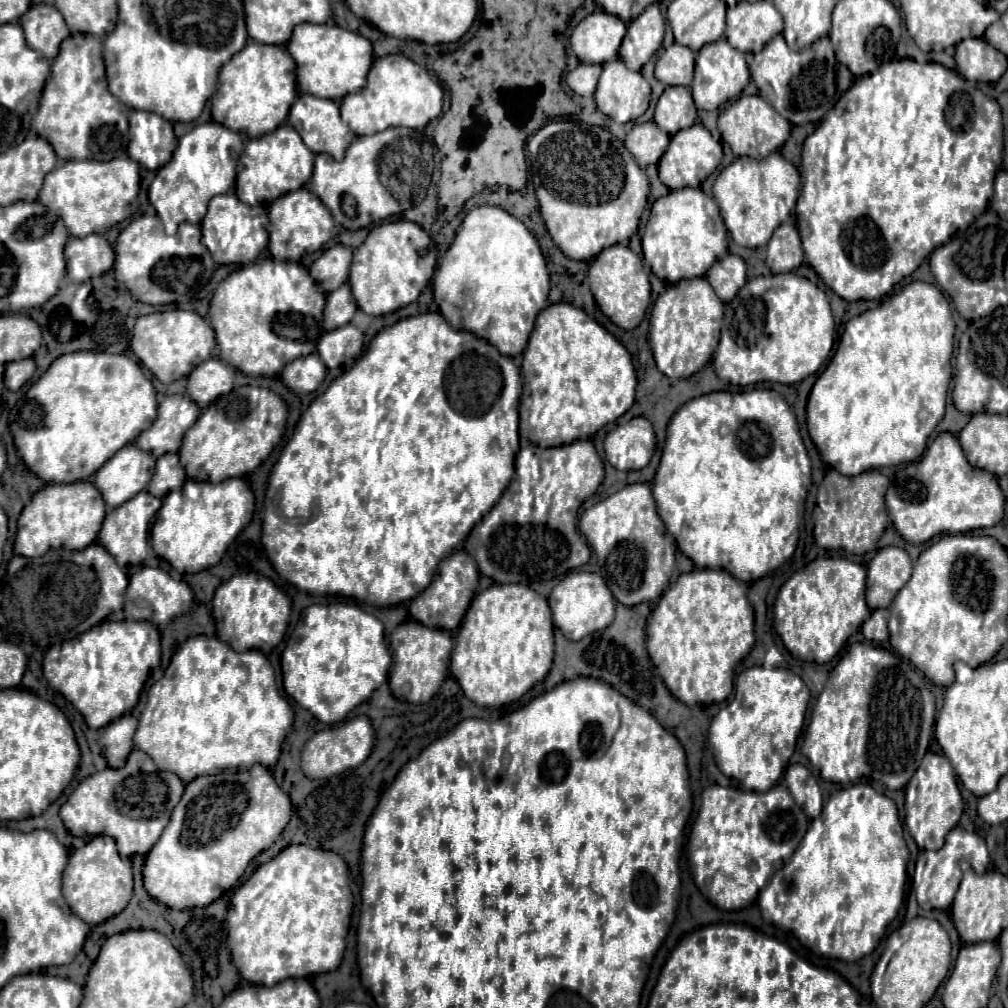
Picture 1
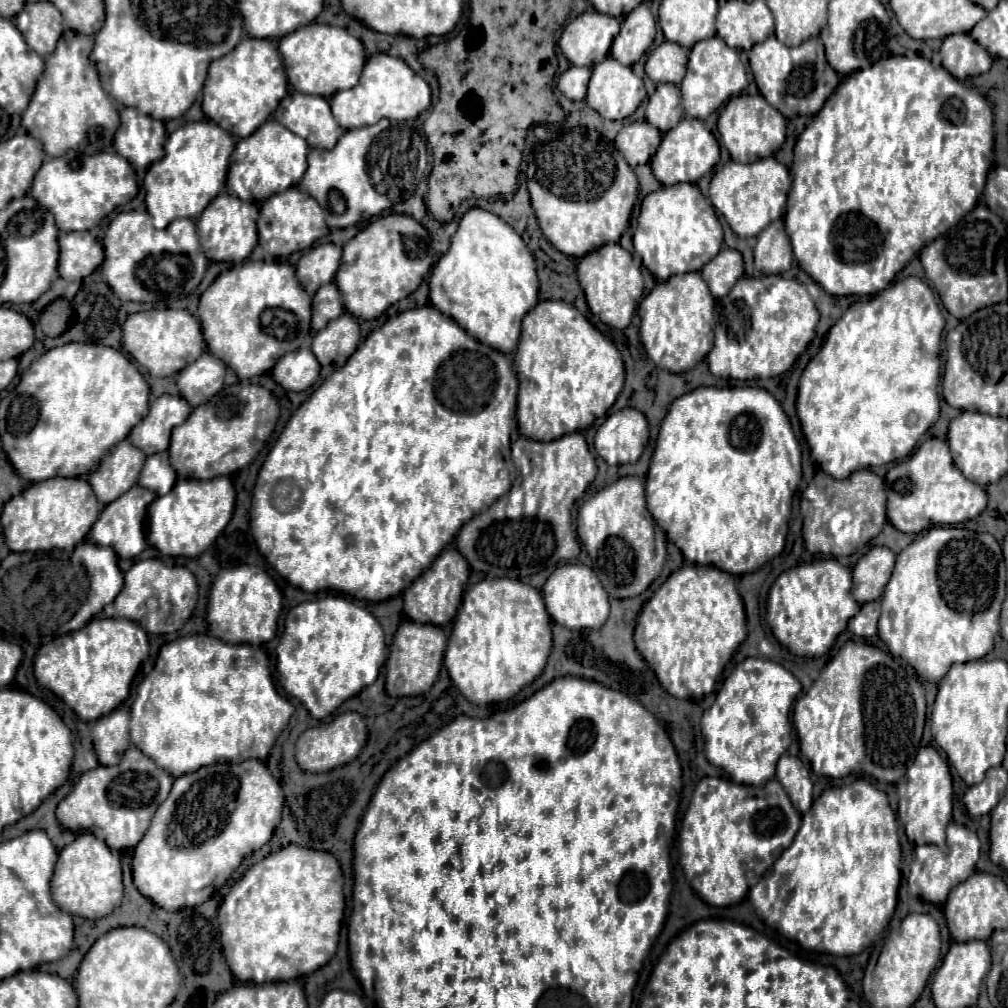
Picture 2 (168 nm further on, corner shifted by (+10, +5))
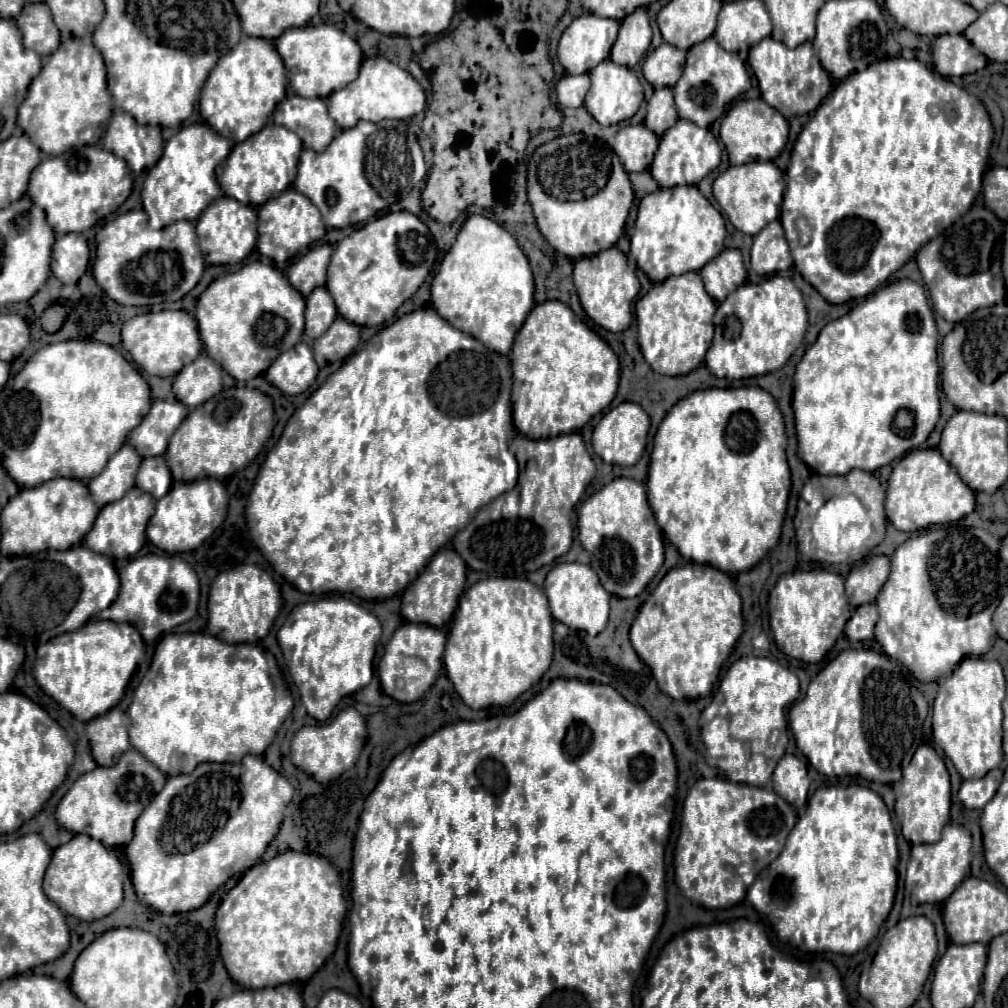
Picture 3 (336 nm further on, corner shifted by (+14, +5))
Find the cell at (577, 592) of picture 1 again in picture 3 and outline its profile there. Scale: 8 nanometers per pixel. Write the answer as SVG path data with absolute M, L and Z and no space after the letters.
M579 562L557 564L547 574L543 590L545 590L545 596L549 600L551 614L557 622L563 622L565 626L575 628L575 630L585 630L591 636L599 634L605 628L607 616L609 616L609 598L611 596L605 592L605 588L597 580L597 574L591 570L591 566L579 564Z

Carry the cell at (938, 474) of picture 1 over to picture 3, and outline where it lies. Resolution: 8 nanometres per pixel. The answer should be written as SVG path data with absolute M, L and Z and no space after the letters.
M937 448L909 452L899 460L887 482L885 512L889 522L903 532L923 530L935 524L955 522L975 510L975 492L957 476L957 470Z

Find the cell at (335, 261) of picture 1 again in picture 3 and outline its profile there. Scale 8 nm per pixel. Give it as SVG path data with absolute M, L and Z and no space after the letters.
M321 244L311 248L301 258L297 258L297 262L293 262L287 270L287 278L293 284L293 288L297 288L303 296L307 296L313 288L325 286L331 254L333 248L329 244Z

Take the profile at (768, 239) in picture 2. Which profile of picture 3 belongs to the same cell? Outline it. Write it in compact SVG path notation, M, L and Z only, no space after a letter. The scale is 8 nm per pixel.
M779 220L767 224L755 238L751 248L751 268L759 276L769 276L781 270L789 270L793 266L793 258L783 236L783 228Z

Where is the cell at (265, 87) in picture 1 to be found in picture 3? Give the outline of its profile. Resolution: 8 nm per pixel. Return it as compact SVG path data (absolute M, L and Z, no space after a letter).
M245 36L237 48L221 56L209 72L201 90L199 110L215 132L221 132L221 136L231 142L241 142L267 124L273 108L285 96L285 86L285 66L281 64L281 56L277 56L275 46L265 38Z

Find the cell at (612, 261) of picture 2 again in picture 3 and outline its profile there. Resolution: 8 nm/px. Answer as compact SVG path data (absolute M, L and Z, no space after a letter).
M613 246L599 254L577 260L573 270L573 280L575 280L575 290L579 294L581 306L595 324L603 326L609 332L627 330L633 318L631 308L639 292L639 280L637 280L637 274L629 268L627 256L619 248Z

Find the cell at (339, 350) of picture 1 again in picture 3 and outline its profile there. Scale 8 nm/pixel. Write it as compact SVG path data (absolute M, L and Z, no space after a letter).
M337 316L331 328L313 342L313 354L319 364L319 380L335 372L343 360L357 348L359 344L359 326L347 322L345 318Z

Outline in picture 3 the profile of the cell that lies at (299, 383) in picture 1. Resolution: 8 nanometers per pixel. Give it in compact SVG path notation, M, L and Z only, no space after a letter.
M299 342L289 352L283 352L265 372L265 378L285 394L303 394L317 378L313 352L305 342Z

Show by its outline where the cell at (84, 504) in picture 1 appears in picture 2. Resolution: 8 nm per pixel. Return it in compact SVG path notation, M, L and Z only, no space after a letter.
M49 478L31 484L19 496L13 496L1 514L5 544L13 552L37 552L37 550L73 550L85 540L89 528L99 516L99 504L93 488L83 478Z

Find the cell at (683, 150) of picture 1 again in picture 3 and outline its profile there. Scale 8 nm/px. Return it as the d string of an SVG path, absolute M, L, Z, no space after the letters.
M677 120L677 124L661 136L661 144L659 150L655 152L649 172L661 188L673 188L679 184L699 184L701 178L705 178L711 170L719 166L719 162L721 150L719 144L715 142L715 136L689 120Z

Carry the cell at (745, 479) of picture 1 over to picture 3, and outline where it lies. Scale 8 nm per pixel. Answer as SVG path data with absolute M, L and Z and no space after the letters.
M757 386L707 388L679 400L663 418L651 452L647 498L659 528L681 552L697 564L711 564L727 574L751 570L779 544L791 490L783 416L771 394Z

